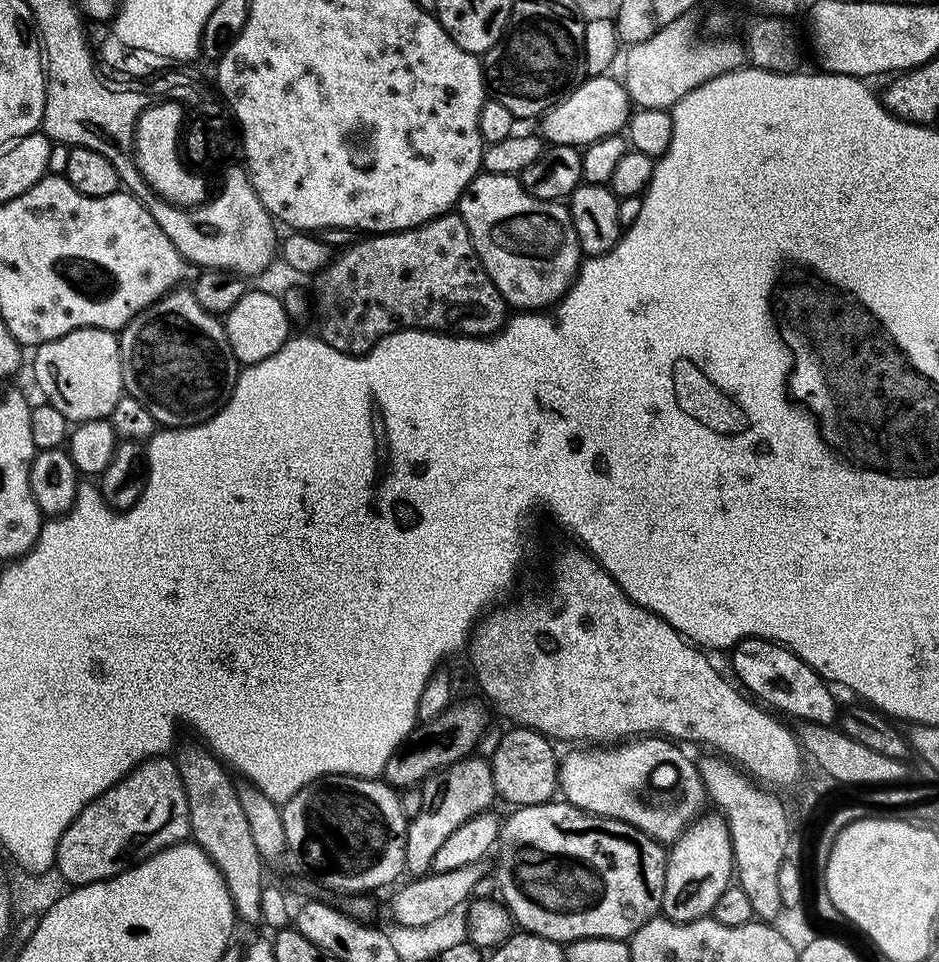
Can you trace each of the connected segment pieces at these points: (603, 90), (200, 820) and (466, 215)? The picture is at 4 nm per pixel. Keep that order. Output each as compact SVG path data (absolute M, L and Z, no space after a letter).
M612 74L603 76L588 76L573 92L559 100L554 107L549 108L539 121L539 135L548 139L549 145L571 144L587 146L595 140L617 135L627 125L630 115L628 92L619 79Z
M186 745L175 753L174 759L180 771L182 786L188 795L191 839L209 856L214 866L218 866L226 882L226 890L230 890L232 907L235 908L237 917L248 924L259 925L262 890L266 883L266 863L254 846L249 823L238 802L233 777L224 776L225 765L207 747Z
M481 171L460 195L458 211L505 305L544 310L568 293L580 271L582 253L572 213L563 203L534 198L515 175Z

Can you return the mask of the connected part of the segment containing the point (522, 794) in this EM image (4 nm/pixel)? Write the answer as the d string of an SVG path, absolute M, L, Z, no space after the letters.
M512 726L509 729L497 742L489 759L491 778L497 797L515 807L549 803L555 797L553 795L557 795L559 789L559 755L553 748L555 747L553 741L533 728Z

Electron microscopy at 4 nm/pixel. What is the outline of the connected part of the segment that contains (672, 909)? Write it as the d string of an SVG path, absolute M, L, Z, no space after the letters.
M701 815L671 845L666 859L666 886L662 890L660 912L663 919L679 924L711 917L714 902L734 880L731 834L723 815Z

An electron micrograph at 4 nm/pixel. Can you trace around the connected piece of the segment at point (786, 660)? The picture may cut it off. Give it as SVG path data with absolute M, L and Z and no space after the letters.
M752 636L749 640L741 640L731 649L730 656L732 656L733 672L731 675L739 681L745 693L763 702L769 709L777 713L785 712L780 714L811 724L831 725L837 719L838 707L836 708L836 700L832 697L833 689L807 662L795 656L784 645L775 644L772 640L759 640L756 636Z

